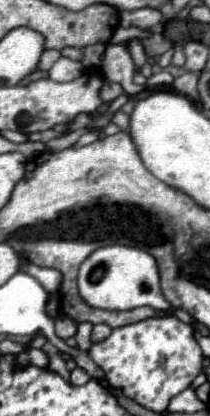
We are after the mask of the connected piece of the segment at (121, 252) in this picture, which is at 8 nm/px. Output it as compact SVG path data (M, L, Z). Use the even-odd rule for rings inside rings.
M107 245L97 249L95 253L91 253L91 257L87 257L87 261L83 261L79 269L77 285L79 285L79 295L91 307L107 309L107 311L127 311L127 309L147 305L147 307L171 313L177 319L193 325L193 317L185 309L171 309L171 305L167 305L159 289L157 263L143 249L127 247L127 245Z

